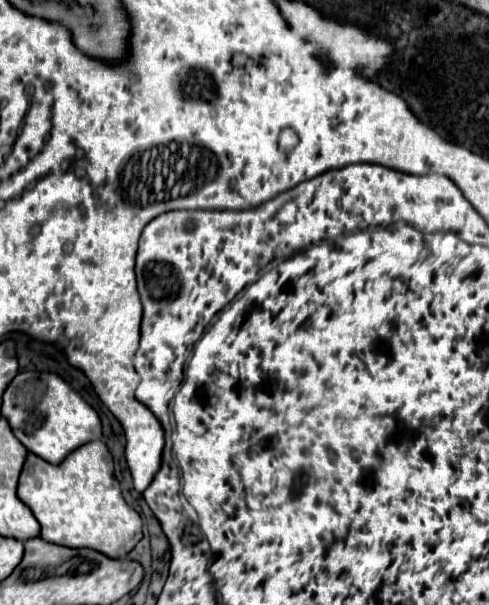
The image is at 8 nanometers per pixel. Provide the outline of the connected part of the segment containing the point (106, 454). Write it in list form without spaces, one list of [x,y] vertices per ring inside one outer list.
[[[90,441],[72,451],[60,465],[52,465],[38,455],[30,453],[18,483],[18,497],[32,509],[42,531],[40,537],[64,547],[90,547],[112,559],[126,557],[142,539],[142,519],[124,501],[120,483],[114,479],[114,461],[104,441]]]

